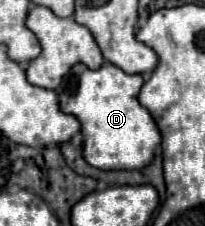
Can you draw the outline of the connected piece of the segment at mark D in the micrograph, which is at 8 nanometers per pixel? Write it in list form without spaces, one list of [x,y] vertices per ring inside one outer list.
[[[109,62],[99,70],[77,64],[63,78],[57,88],[61,110],[79,118],[83,156],[91,166],[101,170],[135,170],[145,168],[153,160],[155,146],[161,142],[161,132],[149,110],[137,100],[141,86],[141,74],[127,74]]]

